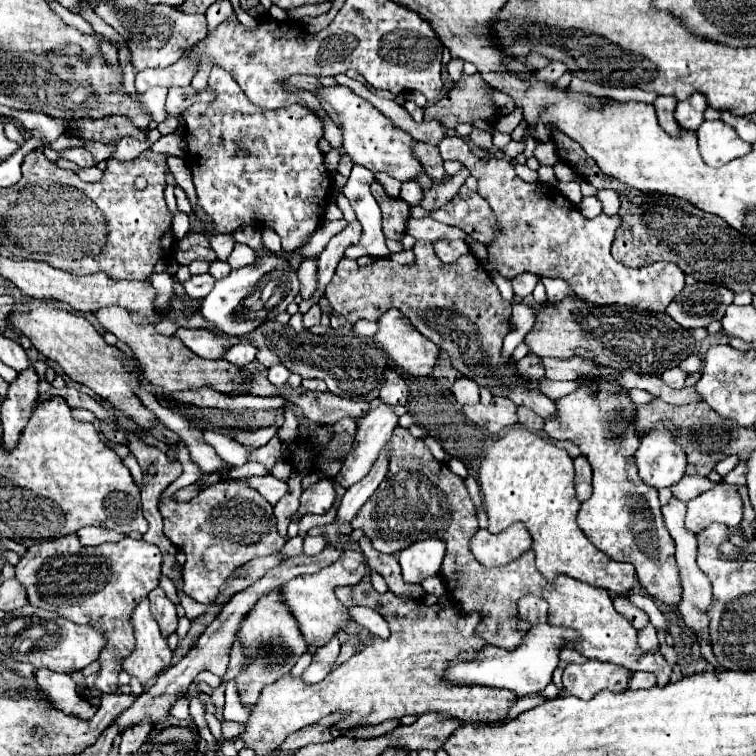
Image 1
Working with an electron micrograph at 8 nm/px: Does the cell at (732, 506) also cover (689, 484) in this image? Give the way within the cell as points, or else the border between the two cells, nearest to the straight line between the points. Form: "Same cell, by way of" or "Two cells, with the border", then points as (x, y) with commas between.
Two cells, with the border (687, 503), (688, 501), (695, 499), (698, 495), (701, 495), (702, 493), (709, 491), (714, 484)

